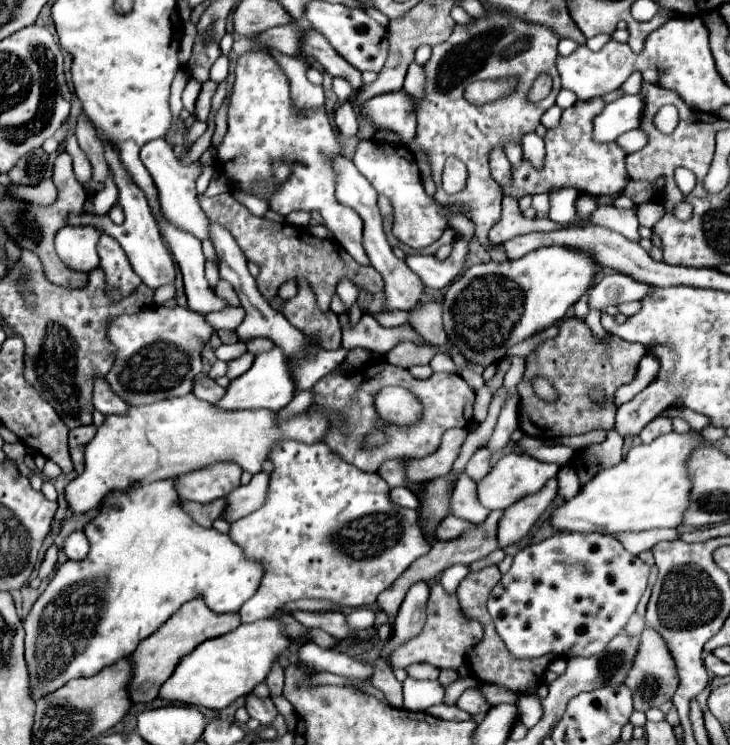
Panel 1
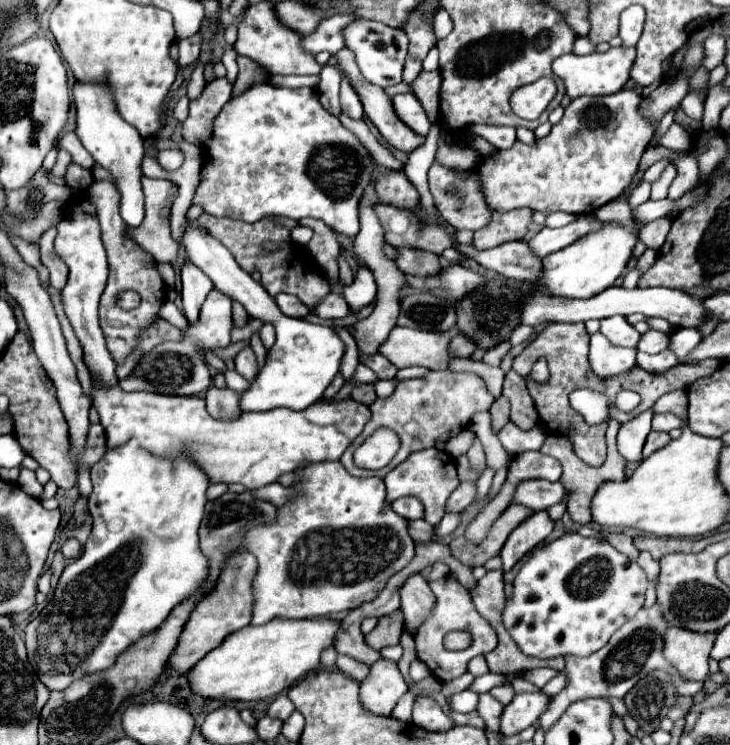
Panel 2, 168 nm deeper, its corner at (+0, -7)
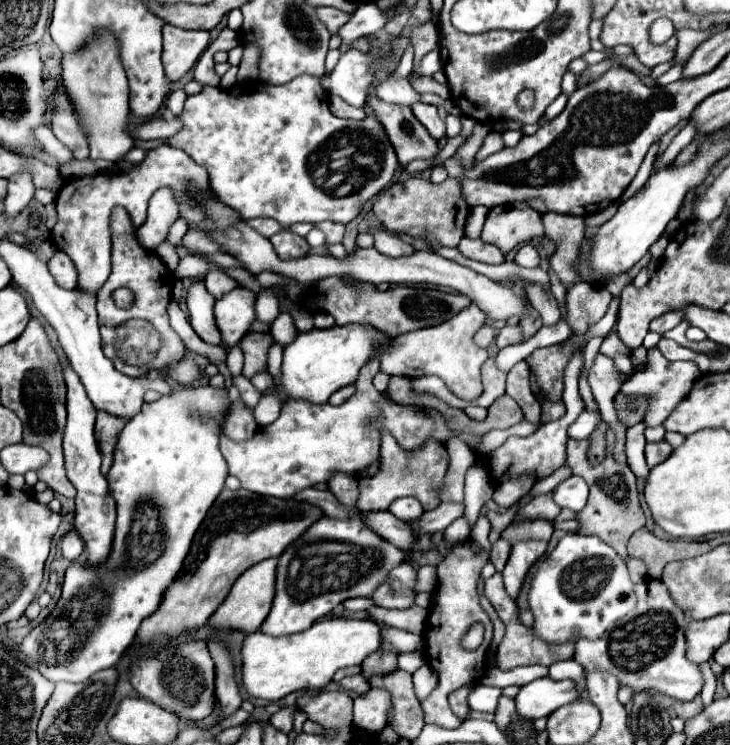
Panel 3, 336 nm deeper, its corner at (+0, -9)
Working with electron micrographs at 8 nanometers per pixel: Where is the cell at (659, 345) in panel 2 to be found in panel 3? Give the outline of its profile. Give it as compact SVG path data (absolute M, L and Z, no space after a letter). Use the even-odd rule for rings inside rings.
M653 347L653 349L649 349L649 355L647 355L647 367L641 373L635 373L629 381L625 381L621 385L621 393L647 397L649 409L643 417L643 423L645 423L645 427L657 427L669 417L669 413L677 407L677 403L691 391L691 383L695 383L699 377L701 377L701 371L695 367L695 363L687 363L687 361L669 363L661 355L661 351L657 347Z

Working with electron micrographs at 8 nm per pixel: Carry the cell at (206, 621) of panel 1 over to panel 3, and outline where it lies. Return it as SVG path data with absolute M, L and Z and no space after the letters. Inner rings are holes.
M265 559L255 567L247 569L231 587L231 593L221 603L221 607L213 613L209 623L217 629L241 629L241 631L259 631L261 623L271 611L271 603L275 597L275 571L277 559Z

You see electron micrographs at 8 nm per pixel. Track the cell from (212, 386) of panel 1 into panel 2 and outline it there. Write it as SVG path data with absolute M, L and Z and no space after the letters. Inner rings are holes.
M211 385L205 393L205 403L207 403L209 415L215 419L231 421L231 417L237 417L241 413L239 411L239 395L231 389L217 389Z

